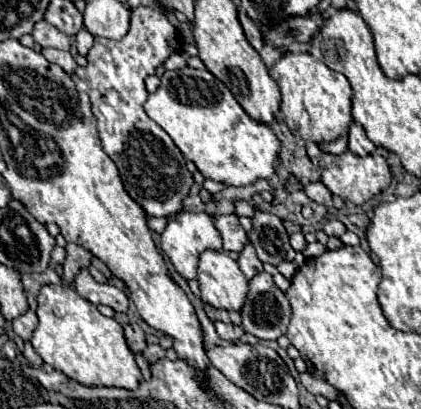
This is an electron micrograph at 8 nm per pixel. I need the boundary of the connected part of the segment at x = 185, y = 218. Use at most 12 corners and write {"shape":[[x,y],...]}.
{"shape":[[179,211],[161,249],[183,279],[195,279],[201,251],[223,249],[211,213]]}

